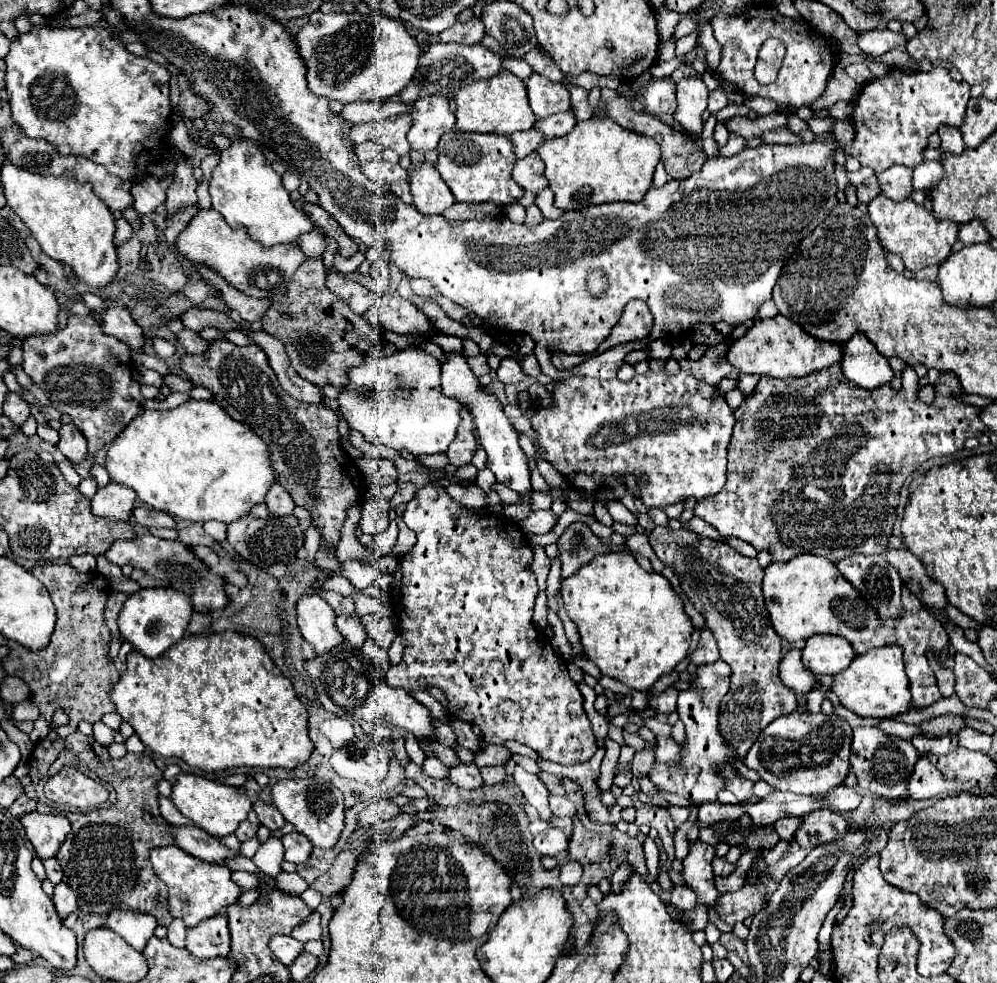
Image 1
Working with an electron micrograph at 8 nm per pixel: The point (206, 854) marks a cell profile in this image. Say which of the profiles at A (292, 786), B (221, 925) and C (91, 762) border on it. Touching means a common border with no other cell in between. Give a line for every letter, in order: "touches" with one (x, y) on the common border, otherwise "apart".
A: apart
B: apart
C: touches (173, 835)

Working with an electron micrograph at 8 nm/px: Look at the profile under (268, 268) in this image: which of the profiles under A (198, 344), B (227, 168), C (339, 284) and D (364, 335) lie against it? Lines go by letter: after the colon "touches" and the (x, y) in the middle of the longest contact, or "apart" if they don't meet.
A: apart
B: touches (248, 233)
C: apart
D: touches (288, 281)

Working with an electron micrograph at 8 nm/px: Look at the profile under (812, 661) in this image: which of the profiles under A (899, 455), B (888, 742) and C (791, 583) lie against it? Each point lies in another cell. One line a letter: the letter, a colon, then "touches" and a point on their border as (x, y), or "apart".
A: apart
B: apart
C: touches (835, 635)

